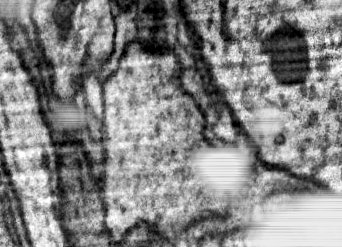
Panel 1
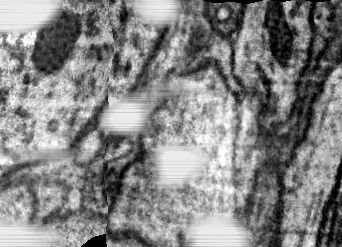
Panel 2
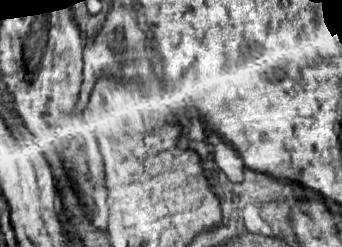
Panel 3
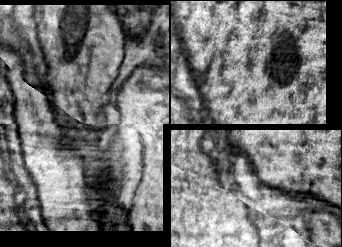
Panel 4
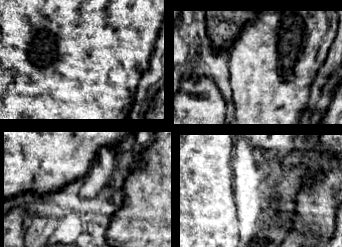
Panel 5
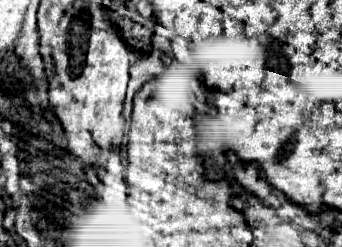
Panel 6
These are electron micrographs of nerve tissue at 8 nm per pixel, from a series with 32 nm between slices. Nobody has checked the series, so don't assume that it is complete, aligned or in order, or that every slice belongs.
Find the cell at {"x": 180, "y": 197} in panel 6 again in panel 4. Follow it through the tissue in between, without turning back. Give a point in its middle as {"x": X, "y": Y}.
{"x": 193, "y": 218}

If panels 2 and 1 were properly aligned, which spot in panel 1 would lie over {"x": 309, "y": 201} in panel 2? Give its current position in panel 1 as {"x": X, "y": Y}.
{"x": 31, "y": 184}

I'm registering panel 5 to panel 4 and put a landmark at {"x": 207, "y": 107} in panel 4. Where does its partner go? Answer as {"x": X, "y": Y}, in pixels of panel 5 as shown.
{"x": 129, "y": 93}

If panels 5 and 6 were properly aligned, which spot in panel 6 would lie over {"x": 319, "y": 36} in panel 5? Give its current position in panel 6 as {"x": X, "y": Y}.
{"x": 53, "y": 28}

